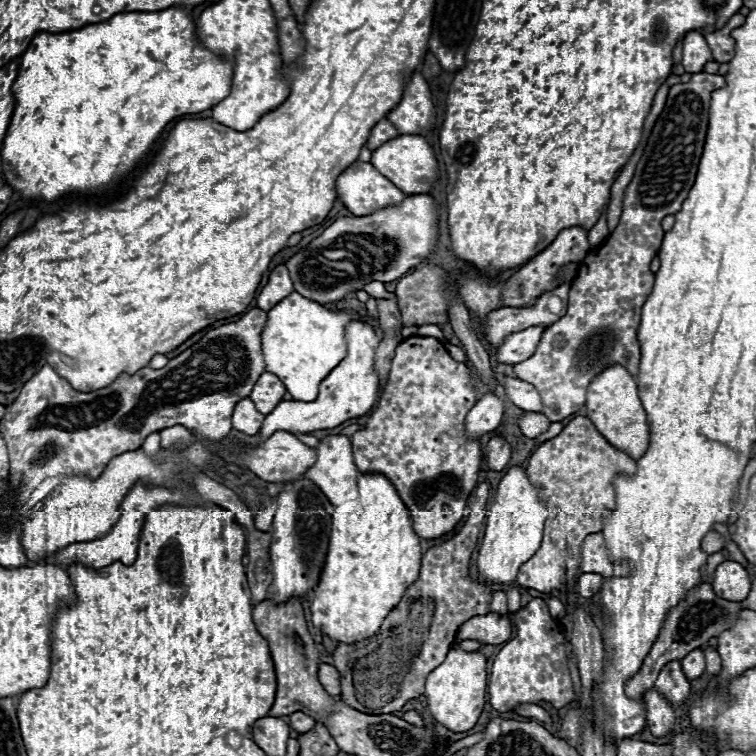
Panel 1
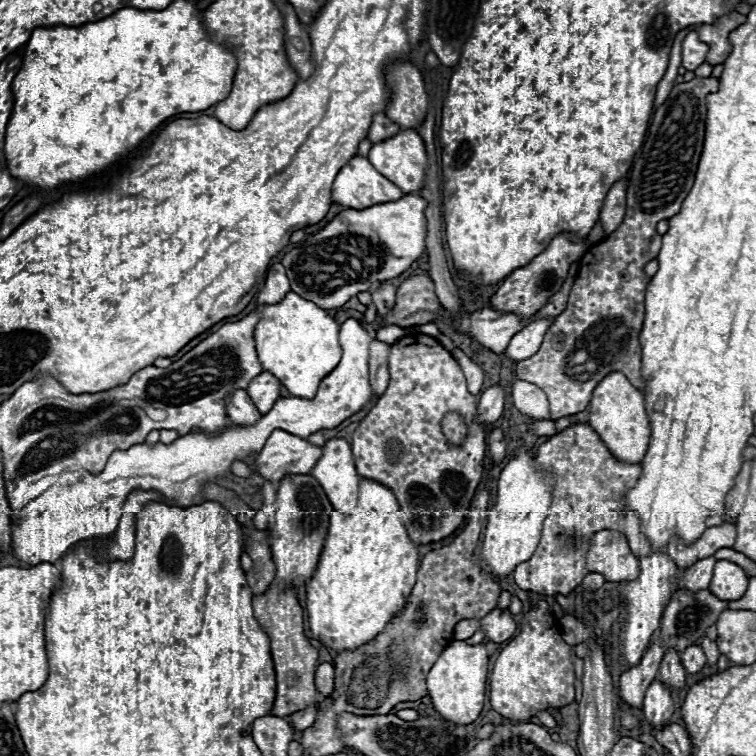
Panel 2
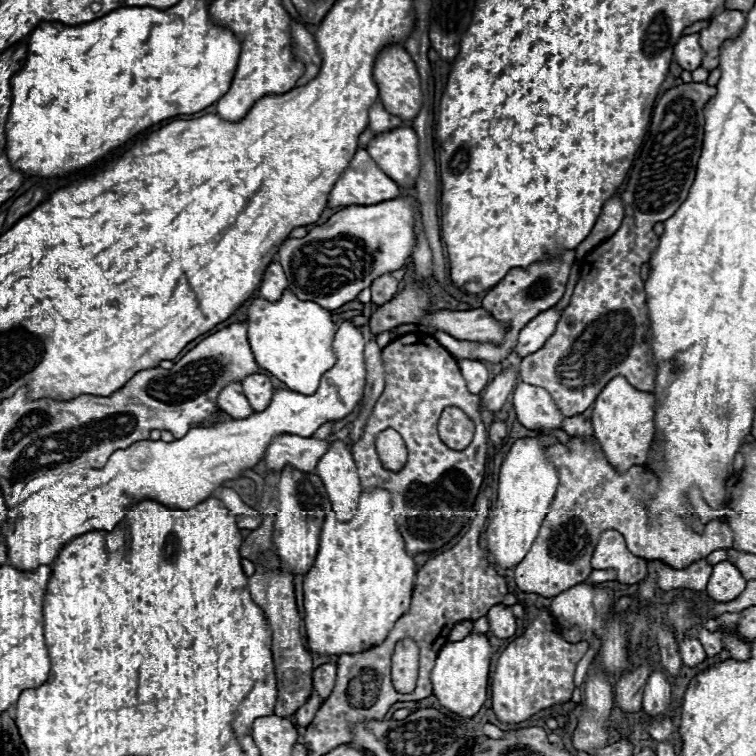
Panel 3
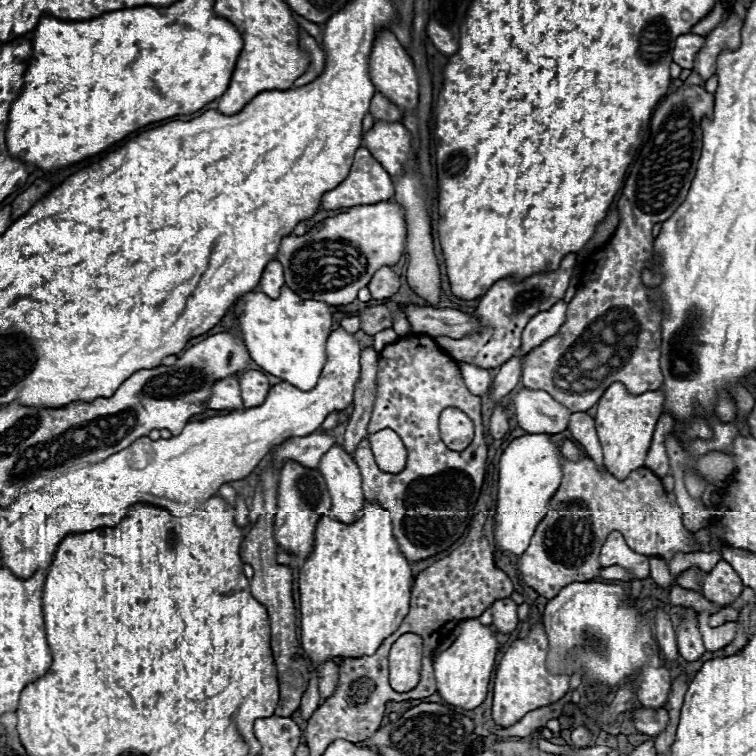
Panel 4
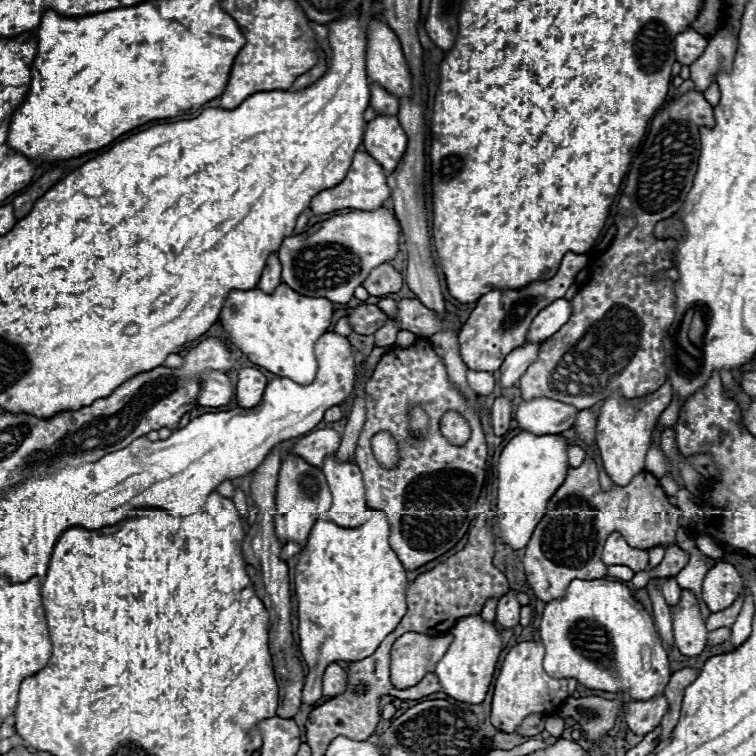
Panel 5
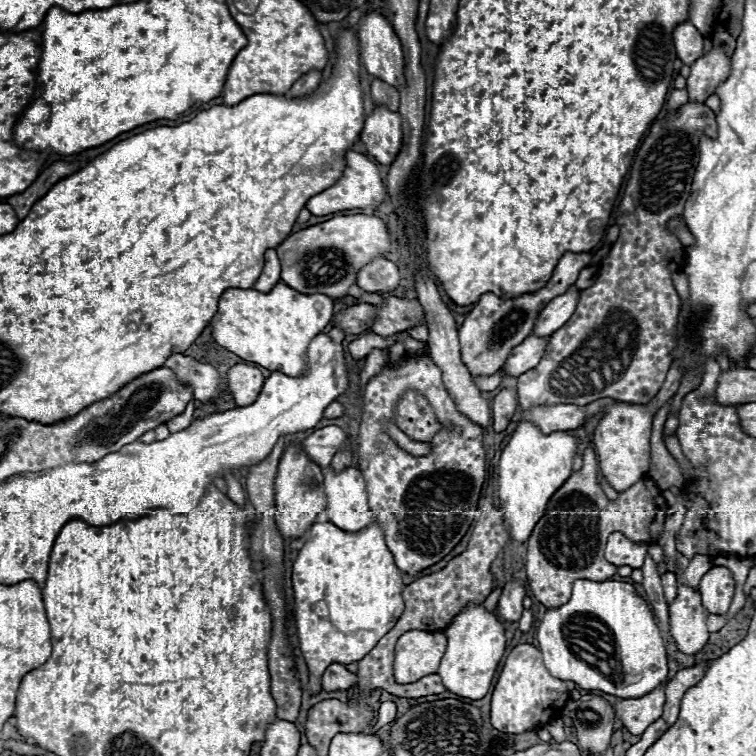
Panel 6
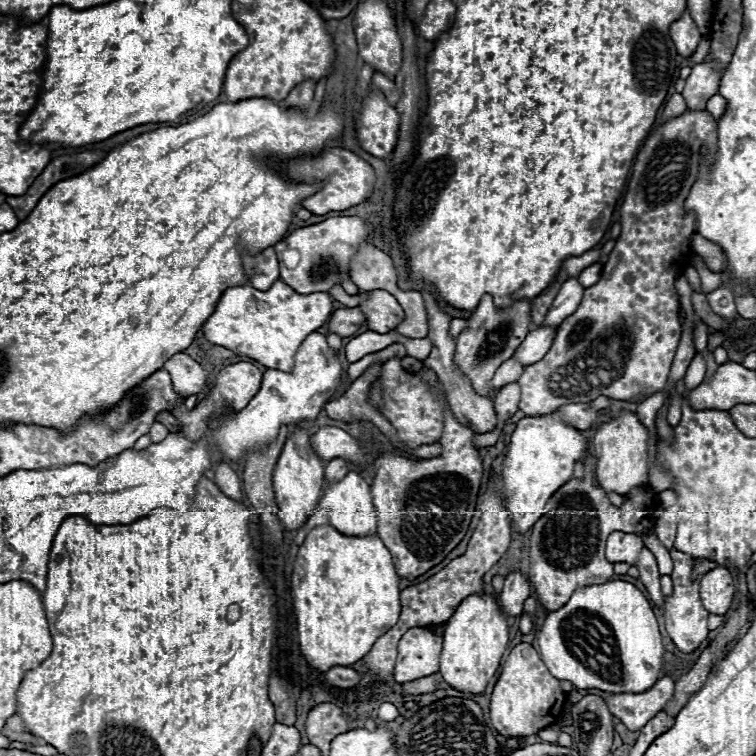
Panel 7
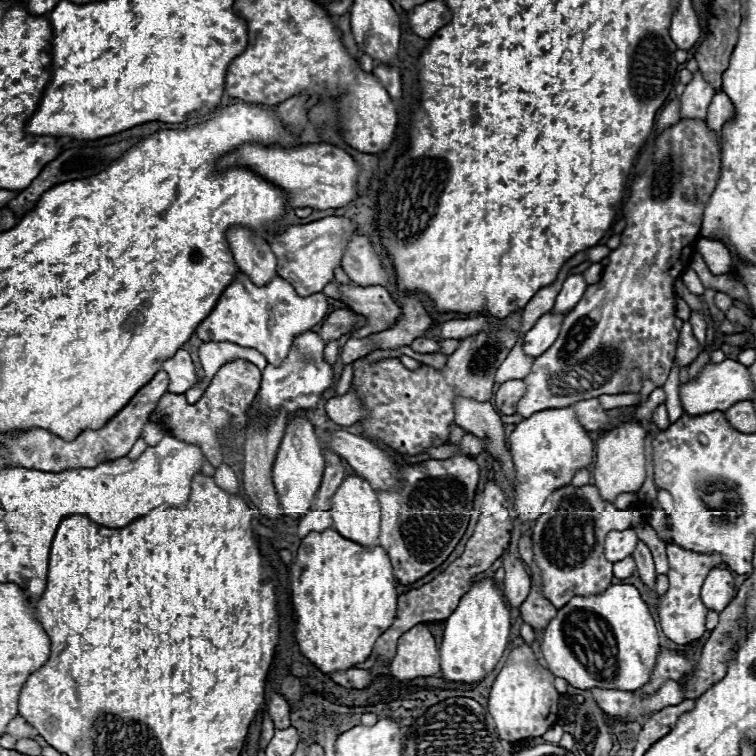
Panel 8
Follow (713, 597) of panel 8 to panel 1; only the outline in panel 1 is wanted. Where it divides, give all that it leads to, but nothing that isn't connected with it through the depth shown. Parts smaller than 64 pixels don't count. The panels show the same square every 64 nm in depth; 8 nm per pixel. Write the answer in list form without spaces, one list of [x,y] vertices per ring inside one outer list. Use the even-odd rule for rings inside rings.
[[[722,562],[718,564],[712,580],[712,588],[716,596],[732,602],[740,602],[748,596],[750,590],[750,576],[738,562]]]

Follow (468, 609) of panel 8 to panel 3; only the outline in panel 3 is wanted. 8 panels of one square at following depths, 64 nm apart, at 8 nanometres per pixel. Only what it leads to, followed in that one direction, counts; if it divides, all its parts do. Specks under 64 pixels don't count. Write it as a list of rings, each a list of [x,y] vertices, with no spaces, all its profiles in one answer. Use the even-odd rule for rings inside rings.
[[[472,630],[460,642],[446,644],[438,652],[436,666],[432,670],[432,686],[434,686],[434,696],[438,698],[438,702],[462,718],[474,716],[486,702],[490,662],[492,662],[492,646],[486,634],[476,634]]]

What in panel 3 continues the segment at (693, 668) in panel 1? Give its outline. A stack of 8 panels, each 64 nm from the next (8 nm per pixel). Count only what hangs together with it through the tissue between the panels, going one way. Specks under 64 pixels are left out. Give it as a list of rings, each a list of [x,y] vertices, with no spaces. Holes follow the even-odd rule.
[[[688,636],[688,638],[684,638],[680,642],[680,656],[682,656],[682,662],[692,668],[692,666],[700,664],[706,658],[706,652],[704,652],[704,648],[702,648],[698,638]]]

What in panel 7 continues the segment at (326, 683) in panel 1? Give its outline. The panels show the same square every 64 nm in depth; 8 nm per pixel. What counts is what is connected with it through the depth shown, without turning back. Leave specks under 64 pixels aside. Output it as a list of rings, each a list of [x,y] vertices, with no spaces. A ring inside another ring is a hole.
[[[334,666],[332,670],[324,673],[324,680],[329,685],[339,688],[352,688],[356,684],[360,684],[362,674],[352,670],[352,668],[344,668],[344,666]]]

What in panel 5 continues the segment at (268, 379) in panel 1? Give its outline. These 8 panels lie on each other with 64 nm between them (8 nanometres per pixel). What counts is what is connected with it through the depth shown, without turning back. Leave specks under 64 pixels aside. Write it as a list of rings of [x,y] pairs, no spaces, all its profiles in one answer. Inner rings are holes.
[[[240,368],[236,374],[236,400],[238,406],[252,408],[256,402],[260,402],[264,388],[268,380],[266,376],[256,368]]]

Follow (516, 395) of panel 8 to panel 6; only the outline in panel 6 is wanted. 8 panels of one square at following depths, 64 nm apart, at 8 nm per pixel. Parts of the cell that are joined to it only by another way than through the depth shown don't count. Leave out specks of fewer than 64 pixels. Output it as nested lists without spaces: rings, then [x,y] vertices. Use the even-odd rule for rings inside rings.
[[[504,388],[492,402],[492,412],[494,412],[494,432],[504,432],[506,426],[510,424],[512,414],[516,412],[518,406],[518,394],[512,388]]]

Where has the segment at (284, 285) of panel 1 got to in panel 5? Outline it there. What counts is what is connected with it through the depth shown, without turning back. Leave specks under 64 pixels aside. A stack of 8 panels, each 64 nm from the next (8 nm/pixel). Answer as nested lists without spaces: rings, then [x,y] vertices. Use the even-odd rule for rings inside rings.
[[[270,254],[268,256],[268,262],[266,262],[266,268],[262,272],[262,278],[258,282],[258,290],[266,292],[266,294],[272,294],[280,284],[282,284],[282,278],[280,278],[280,260],[276,254]]]

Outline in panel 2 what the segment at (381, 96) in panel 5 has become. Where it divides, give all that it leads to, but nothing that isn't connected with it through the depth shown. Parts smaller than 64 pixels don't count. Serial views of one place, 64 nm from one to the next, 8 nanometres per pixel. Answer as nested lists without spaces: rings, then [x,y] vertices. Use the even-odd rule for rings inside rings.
[[[378,112],[372,118],[372,126],[370,126],[368,138],[372,140],[372,144],[376,144],[376,142],[382,142],[382,140],[394,136],[396,132],[400,132],[400,126],[396,126],[396,122],[392,122],[384,112]]]

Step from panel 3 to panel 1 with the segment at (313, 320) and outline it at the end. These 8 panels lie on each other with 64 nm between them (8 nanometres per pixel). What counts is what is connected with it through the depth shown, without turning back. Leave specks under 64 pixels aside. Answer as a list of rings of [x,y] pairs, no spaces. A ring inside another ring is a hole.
[[[296,292],[280,300],[266,314],[268,318],[260,334],[266,370],[276,374],[284,382],[286,390],[294,400],[302,400],[302,402],[316,400],[320,382],[346,356],[344,326],[350,320],[354,320],[354,316],[344,310],[330,310]]]

